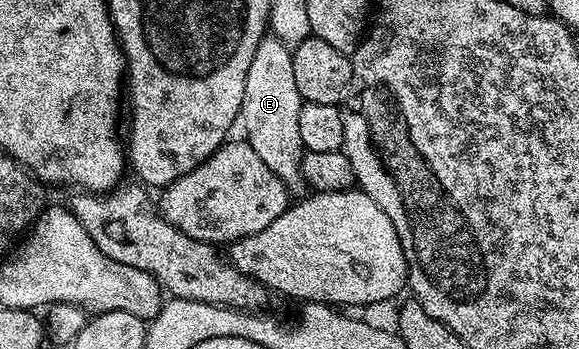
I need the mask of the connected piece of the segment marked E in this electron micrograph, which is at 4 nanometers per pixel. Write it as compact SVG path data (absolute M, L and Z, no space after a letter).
M266 34L251 57L251 69L247 69L247 85L243 85L243 105L239 116L245 122L244 138L259 153L260 159L283 181L290 192L304 192L305 179L301 176L301 156L303 148L299 137L299 113L303 100L295 85L292 50L274 37Z

